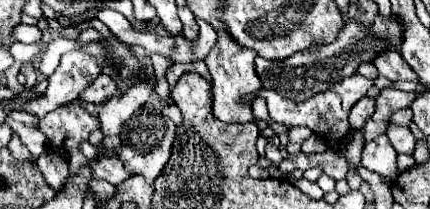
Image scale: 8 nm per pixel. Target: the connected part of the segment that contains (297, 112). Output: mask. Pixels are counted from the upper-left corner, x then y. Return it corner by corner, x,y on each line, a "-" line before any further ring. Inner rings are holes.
352,75
352,77
346,77
342,79
340,83
336,83
334,87
330,87
328,91
324,93
318,93
302,103
296,103
292,99
286,99
282,95
278,95
276,91
268,91
268,89
262,89
260,93
257,93
257,97
266,99
268,103
268,111
270,111
270,117
284,125
286,129
292,129
292,127
308,127
312,129
318,137
326,137
332,145
334,141
344,141
344,137
350,133
350,123
348,123
348,113
350,109
354,107
356,101
360,101
366,91
372,87
372,81
362,77
362,75

